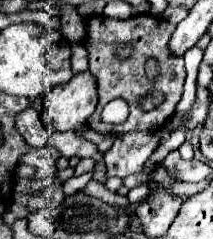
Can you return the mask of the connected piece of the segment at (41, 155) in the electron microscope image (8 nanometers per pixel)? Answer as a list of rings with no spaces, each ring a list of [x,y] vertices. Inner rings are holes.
[[[31,148],[27,154],[23,154],[21,162],[37,166],[37,178],[53,180],[57,176],[57,158],[59,152],[55,148]]]

